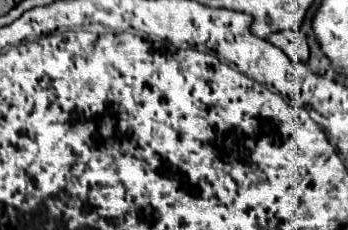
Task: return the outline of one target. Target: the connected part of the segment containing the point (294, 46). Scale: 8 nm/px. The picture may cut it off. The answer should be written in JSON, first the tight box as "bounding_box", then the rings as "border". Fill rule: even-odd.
{"bounding_box":[267,30,309,64],"border":[[[295,30],[279,32],[279,34],[273,34],[273,36],[267,36],[267,40],[271,44],[275,44],[277,48],[281,48],[283,52],[287,52],[289,58],[295,64],[307,64],[307,60],[309,60],[309,46],[307,46],[307,40],[305,40],[303,32],[295,32]]]}

